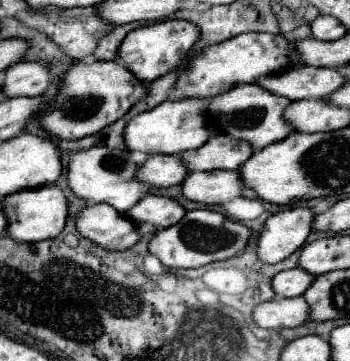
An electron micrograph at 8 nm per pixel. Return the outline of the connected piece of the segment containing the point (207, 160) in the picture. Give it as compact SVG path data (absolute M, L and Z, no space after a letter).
M215 134L209 142L205 142L197 150L183 152L181 158L189 170L237 170L245 164L253 154L249 144L243 140L231 140L231 136Z

